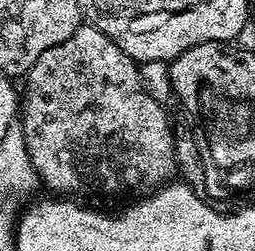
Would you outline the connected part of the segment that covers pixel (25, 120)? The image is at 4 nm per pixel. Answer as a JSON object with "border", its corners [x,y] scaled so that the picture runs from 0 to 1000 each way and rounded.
{"border":[[[325,92],[290,131],[282,151],[251,151],[235,183],[204,183],[141,231],[141,247],[118,267],[118,283],[94,307],[102,355],[78,367],[78,490],[90,518],[94,566],[110,606],[110,629],[149,693],[149,713],[173,737],[200,749],[200,769],[239,773],[275,789],[286,765],[322,765],[333,749],[388,749],[400,765],[557,765],[647,741],[686,713],[698,681],[694,629],[682,625],[686,526],[675,506],[671,466],[651,466],[651,446],[624,402],[600,398],[557,351],[557,315],[541,291],[545,259],[439,151],[424,151],[365,96]]]}

